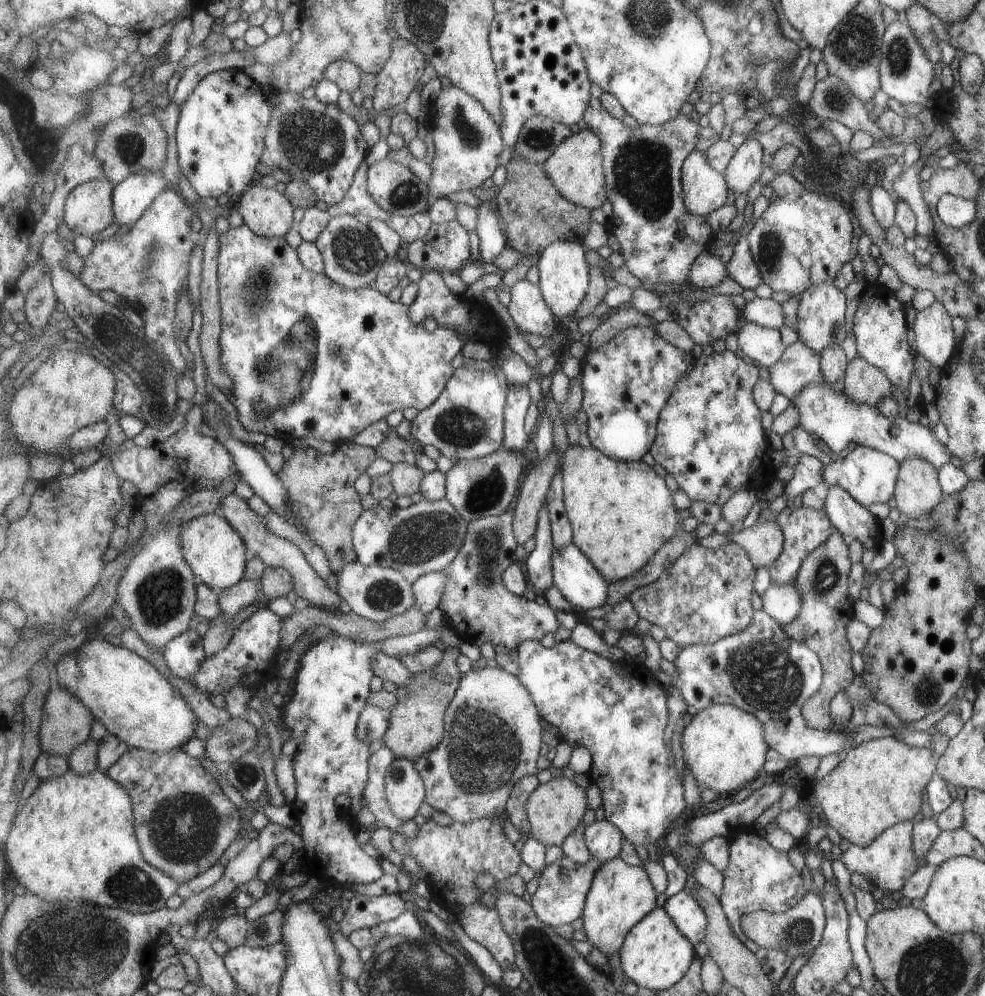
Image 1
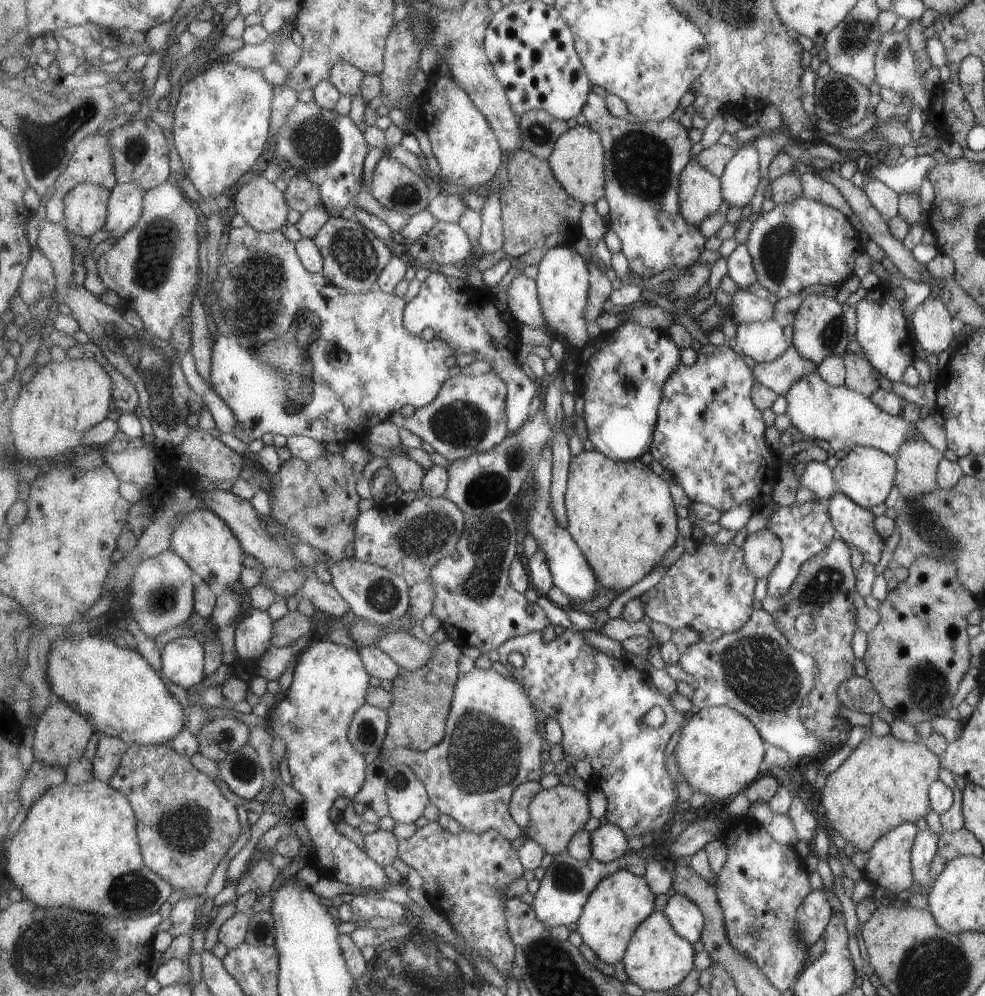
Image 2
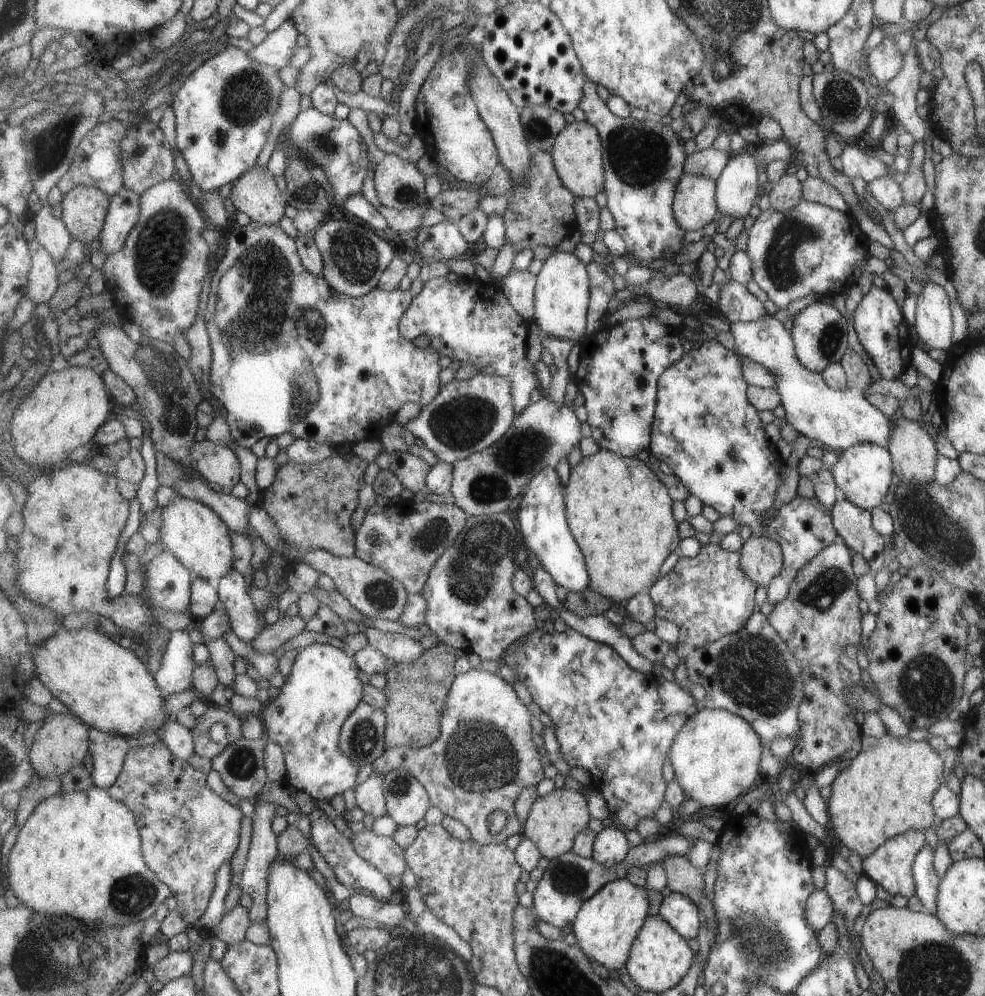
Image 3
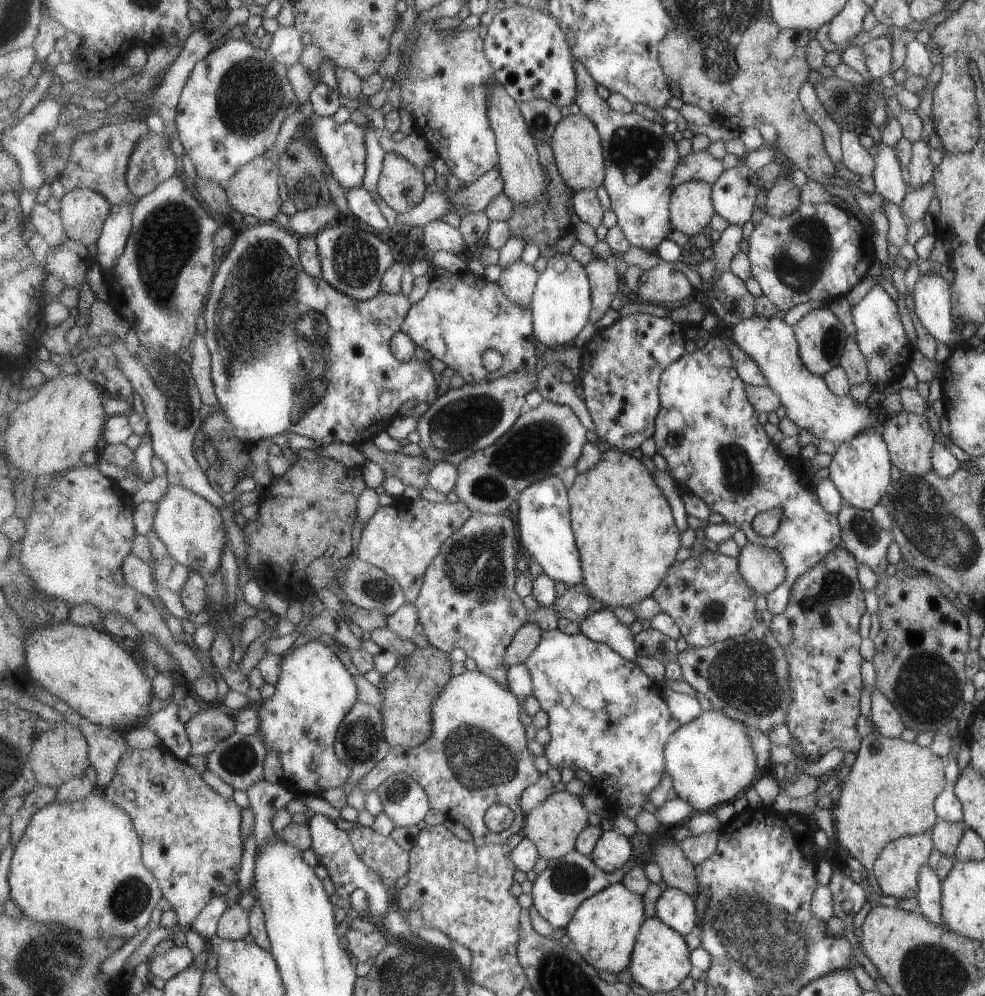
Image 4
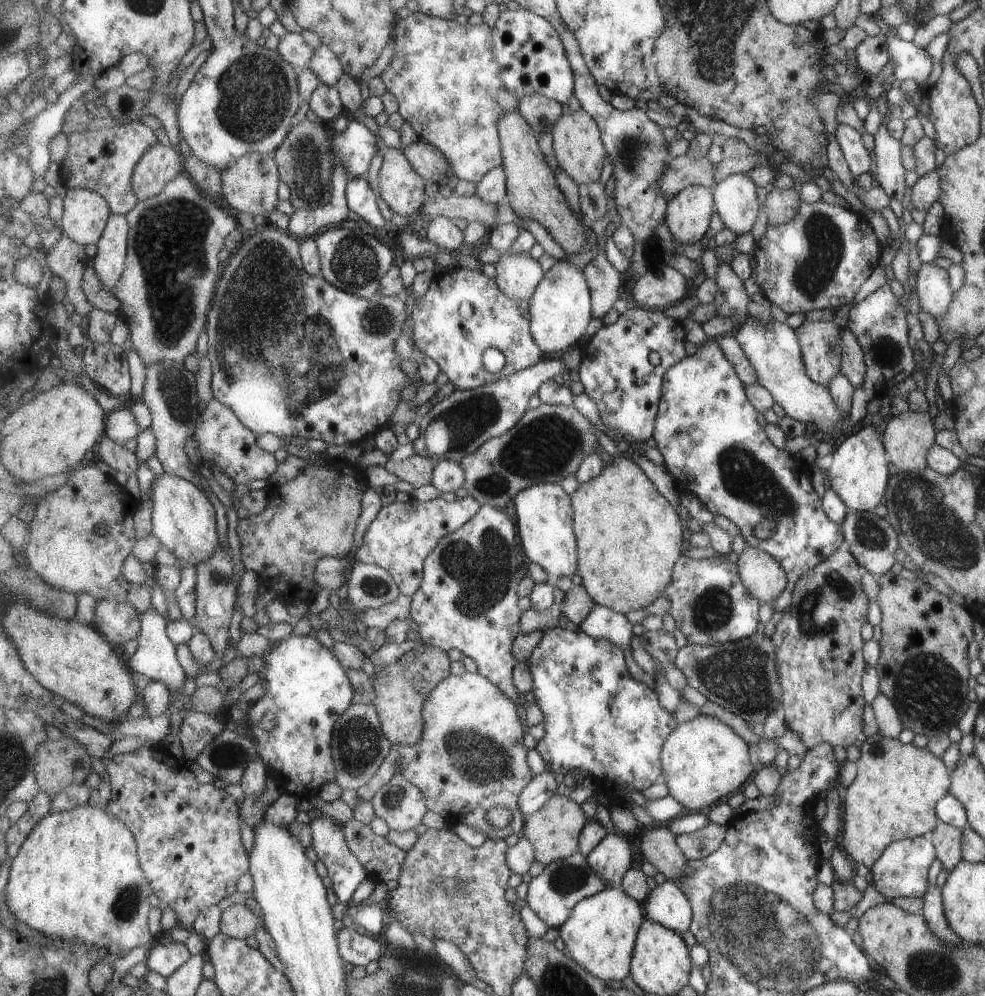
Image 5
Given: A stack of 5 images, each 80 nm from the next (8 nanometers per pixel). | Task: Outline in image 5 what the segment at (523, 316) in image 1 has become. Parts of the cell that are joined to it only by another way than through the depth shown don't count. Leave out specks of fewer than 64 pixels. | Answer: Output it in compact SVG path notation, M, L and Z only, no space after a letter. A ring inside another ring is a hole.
M529 252L521 254L507 254L497 262L496 280L500 288L509 296L517 300L530 302L537 290L537 286L543 280L545 272Z

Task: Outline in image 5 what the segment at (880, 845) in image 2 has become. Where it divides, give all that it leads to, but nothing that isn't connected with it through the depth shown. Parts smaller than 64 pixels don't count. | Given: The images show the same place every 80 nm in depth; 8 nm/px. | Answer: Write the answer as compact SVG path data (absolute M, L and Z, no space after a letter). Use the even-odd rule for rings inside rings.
M931 834L903 838L894 841L884 849L880 859L871 866L868 879L877 892L881 893L887 900L895 897L914 898L924 896L927 887L926 873L929 865L935 858L935 849L931 842Z

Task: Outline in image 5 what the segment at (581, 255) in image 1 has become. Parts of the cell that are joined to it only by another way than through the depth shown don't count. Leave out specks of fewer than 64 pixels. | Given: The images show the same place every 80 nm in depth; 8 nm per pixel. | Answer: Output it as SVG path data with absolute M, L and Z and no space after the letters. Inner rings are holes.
M559 260L547 270L533 298L530 300L532 313L532 334L545 357L561 356L579 345L589 322L593 320L592 290L585 278L584 270L574 267L565 260Z

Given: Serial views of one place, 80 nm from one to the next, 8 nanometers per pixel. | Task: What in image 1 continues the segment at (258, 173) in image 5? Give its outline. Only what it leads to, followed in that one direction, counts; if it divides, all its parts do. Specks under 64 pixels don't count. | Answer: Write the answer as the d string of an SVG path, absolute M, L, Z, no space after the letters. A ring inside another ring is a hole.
M261 182L248 186L241 195L238 211L245 225L264 237L282 237L295 228L295 207L285 193L275 187L266 188Z

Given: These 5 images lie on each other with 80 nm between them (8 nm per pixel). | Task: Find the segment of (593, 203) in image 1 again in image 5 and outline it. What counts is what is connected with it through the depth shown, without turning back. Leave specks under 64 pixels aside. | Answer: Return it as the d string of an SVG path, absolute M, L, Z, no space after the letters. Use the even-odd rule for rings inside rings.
M582 107L579 110L575 110L575 112L569 111L557 120L553 136L555 152L563 172L577 186L595 184L601 178L603 166L605 166L605 158L608 158L600 126L595 118L589 112L585 112Z

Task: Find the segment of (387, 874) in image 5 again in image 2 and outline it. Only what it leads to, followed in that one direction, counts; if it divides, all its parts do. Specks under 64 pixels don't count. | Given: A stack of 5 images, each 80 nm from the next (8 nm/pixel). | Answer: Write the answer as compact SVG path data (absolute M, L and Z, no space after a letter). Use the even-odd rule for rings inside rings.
M377 830L363 836L365 852L381 866L393 866L400 859L399 841L391 831Z

